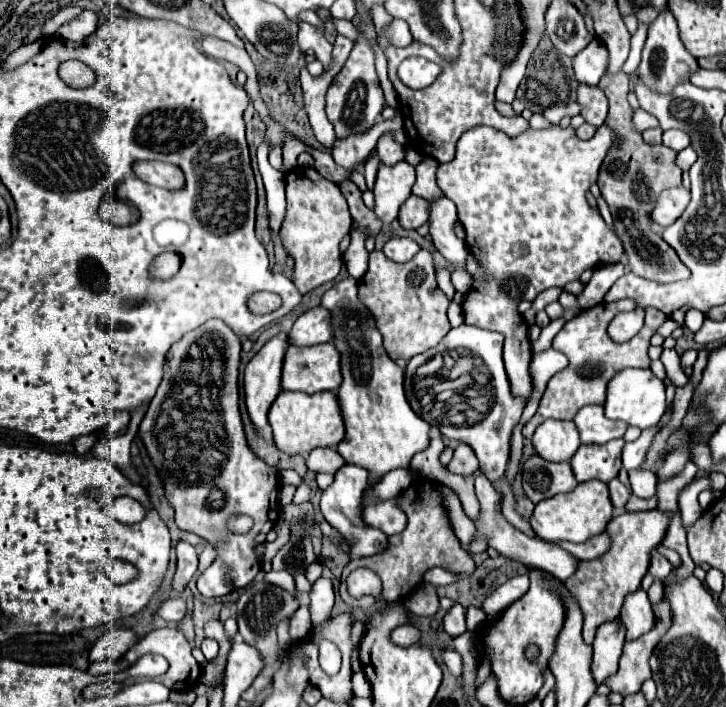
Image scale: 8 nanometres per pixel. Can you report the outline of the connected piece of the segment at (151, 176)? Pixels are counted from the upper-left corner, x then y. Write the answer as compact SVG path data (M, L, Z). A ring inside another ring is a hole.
M135 161L133 171L141 181L145 181L149 185L155 185L155 187L183 189L183 185L185 185L183 171L173 163L165 163L165 161Z

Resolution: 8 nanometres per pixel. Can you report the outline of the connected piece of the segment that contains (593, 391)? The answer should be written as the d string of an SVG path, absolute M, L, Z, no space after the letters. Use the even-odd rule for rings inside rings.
M623 299L623 301L617 301L617 303L601 303L601 305L595 305L595 307L587 309L587 311L581 311L581 315L569 319L563 325L563 329L553 339L553 349L561 351L569 359L569 365L549 379L545 395L539 401L537 413L523 427L523 437L531 439L535 429L545 419L571 421L581 407L585 407L585 405L603 405L605 403L605 387L615 377L615 373L619 373L621 369L627 369L627 367L647 369L649 367L649 363L651 363L651 359L647 355L649 339L665 323L665 319L667 319L665 313L661 313L659 309L647 307L643 329L633 339L629 339L625 343L615 343L607 335L607 325L611 323L611 319L621 311L633 311L633 309L635 309L635 303L631 299Z

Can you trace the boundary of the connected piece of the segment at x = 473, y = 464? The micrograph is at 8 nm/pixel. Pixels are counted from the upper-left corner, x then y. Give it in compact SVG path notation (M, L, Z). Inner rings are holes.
M459 443L459 447L453 453L451 463L447 465L447 469L451 473L463 475L463 477L469 477L471 473L475 473L479 469L477 459L475 459L475 453L471 451L471 447L467 447L467 443Z

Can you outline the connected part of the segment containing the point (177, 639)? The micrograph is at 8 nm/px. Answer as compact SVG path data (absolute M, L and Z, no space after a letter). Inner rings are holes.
M155 629L147 633L127 655L129 663L135 663L135 655L157 653L169 661L169 671L159 677L159 683L175 691L193 689L199 683L201 667L191 655L191 645L179 629Z

